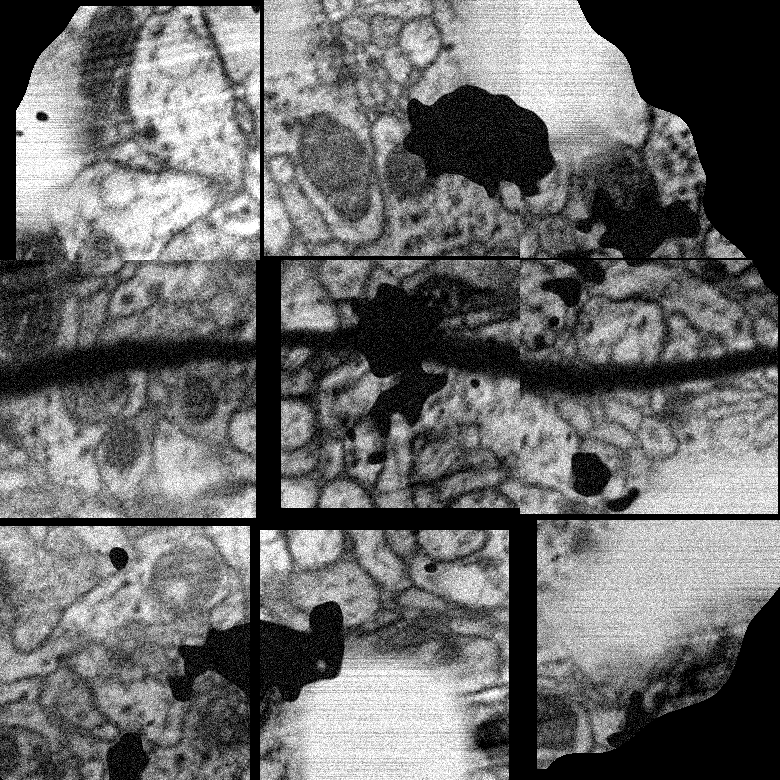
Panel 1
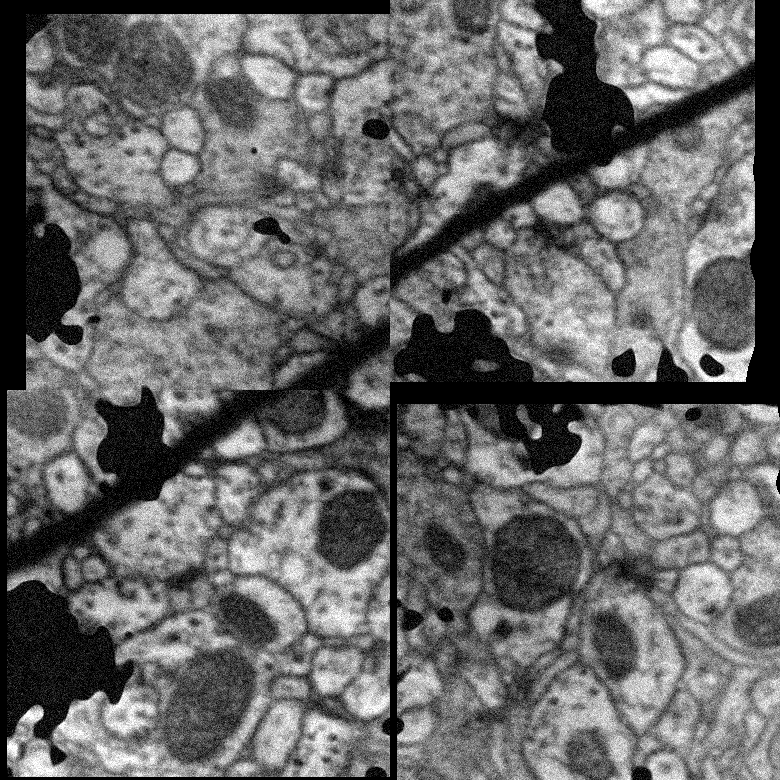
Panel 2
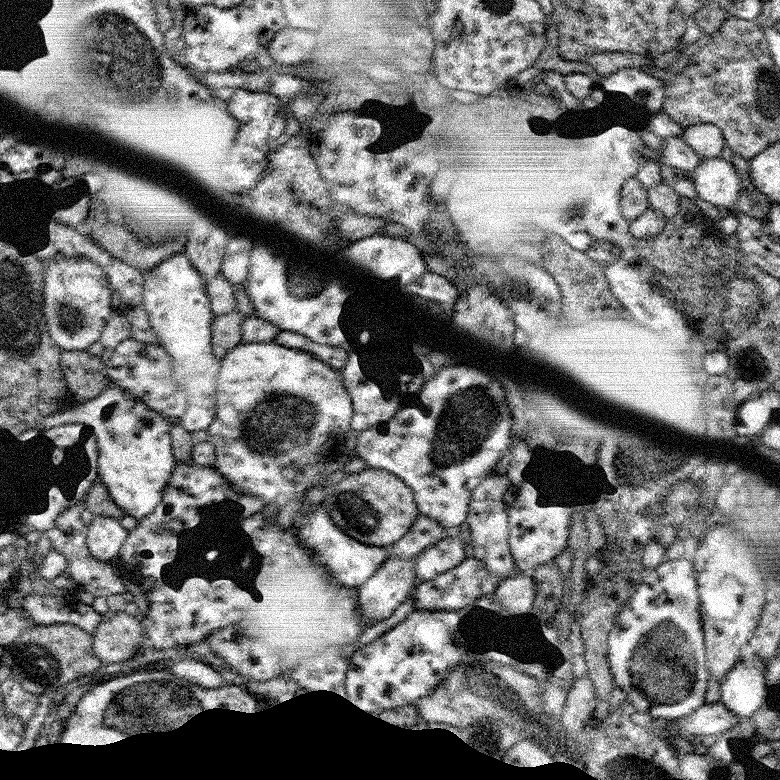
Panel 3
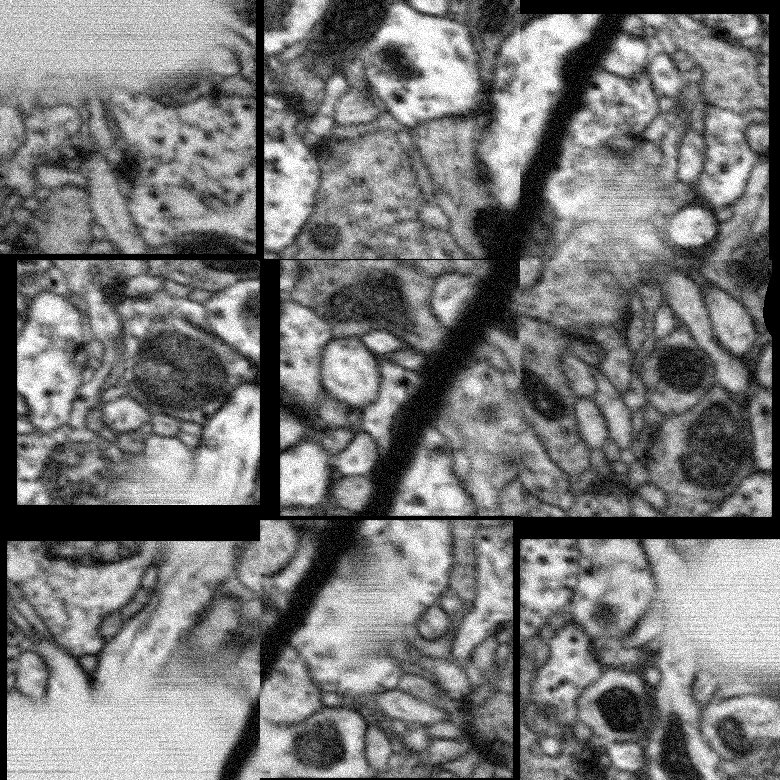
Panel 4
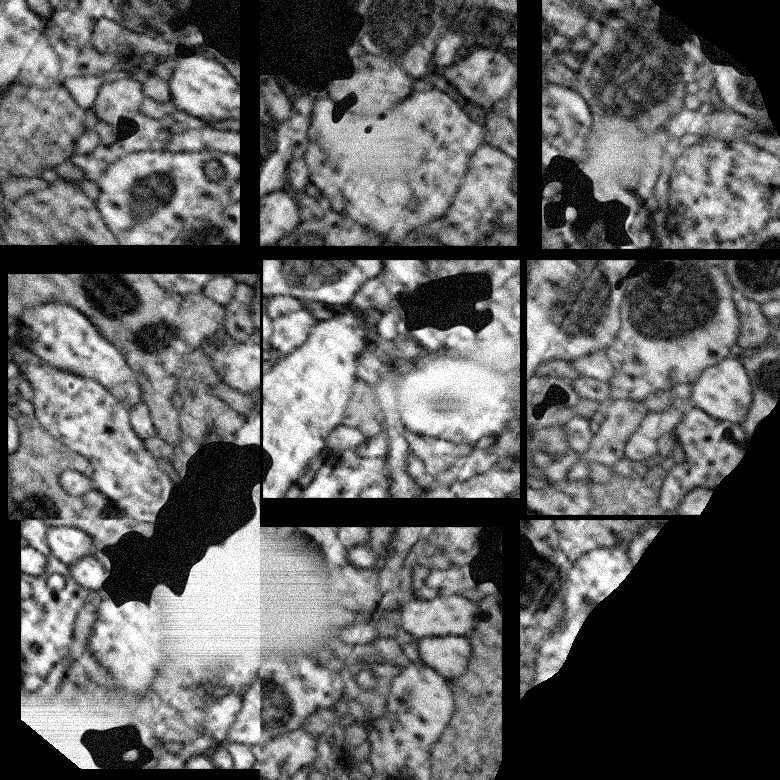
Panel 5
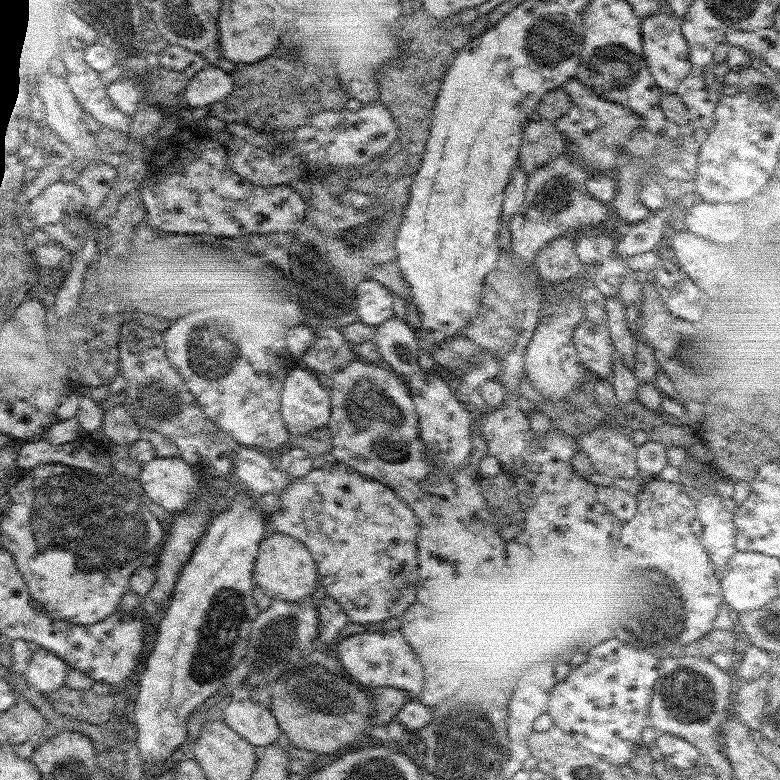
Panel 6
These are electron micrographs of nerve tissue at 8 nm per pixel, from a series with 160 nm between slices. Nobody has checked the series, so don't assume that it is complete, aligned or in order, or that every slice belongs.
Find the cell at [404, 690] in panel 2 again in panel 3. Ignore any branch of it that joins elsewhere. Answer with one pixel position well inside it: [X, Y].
[471, 580]

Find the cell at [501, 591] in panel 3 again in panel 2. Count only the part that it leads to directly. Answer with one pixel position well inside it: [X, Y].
[414, 728]

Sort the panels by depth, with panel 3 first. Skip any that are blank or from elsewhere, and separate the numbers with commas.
3, 2, 5, 6, 4, 1

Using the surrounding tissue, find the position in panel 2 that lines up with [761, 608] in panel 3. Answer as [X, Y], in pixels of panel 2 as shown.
[677, 694]

